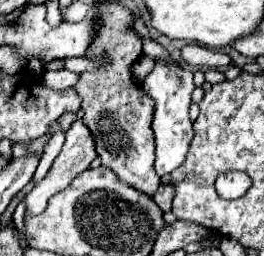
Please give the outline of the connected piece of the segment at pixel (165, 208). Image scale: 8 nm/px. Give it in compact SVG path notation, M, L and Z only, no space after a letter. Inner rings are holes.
M160 185L157 192L153 196L153 200L157 203L159 208L164 212L170 212L172 210L172 200L175 194L175 190L170 185Z

